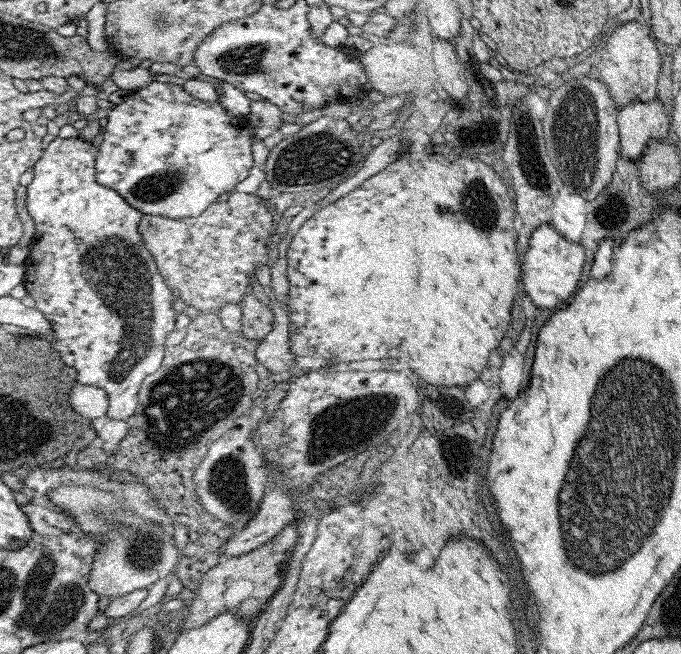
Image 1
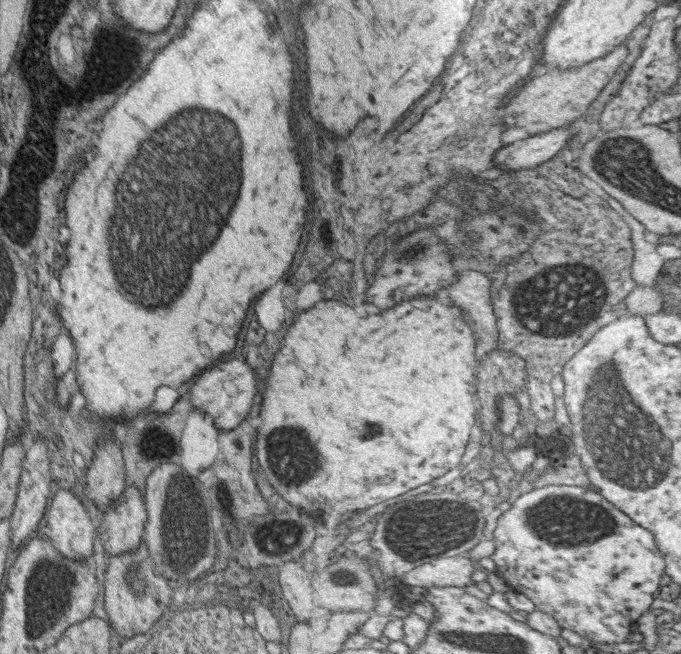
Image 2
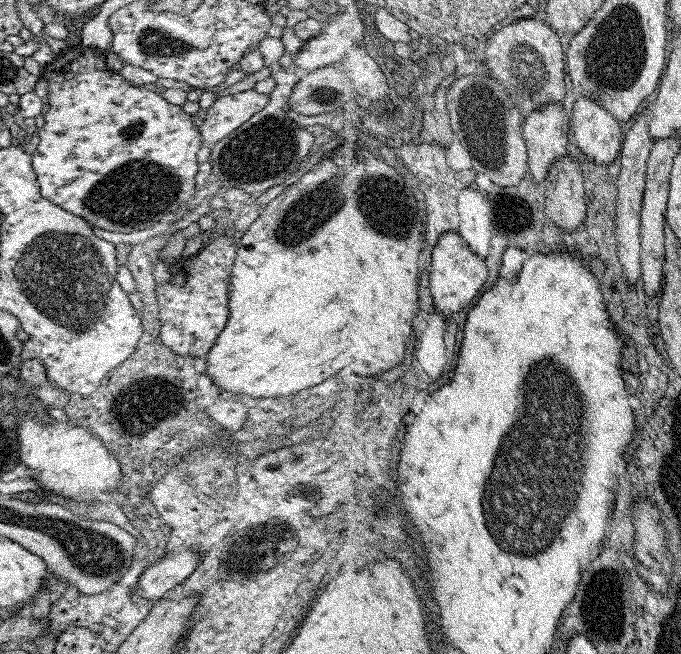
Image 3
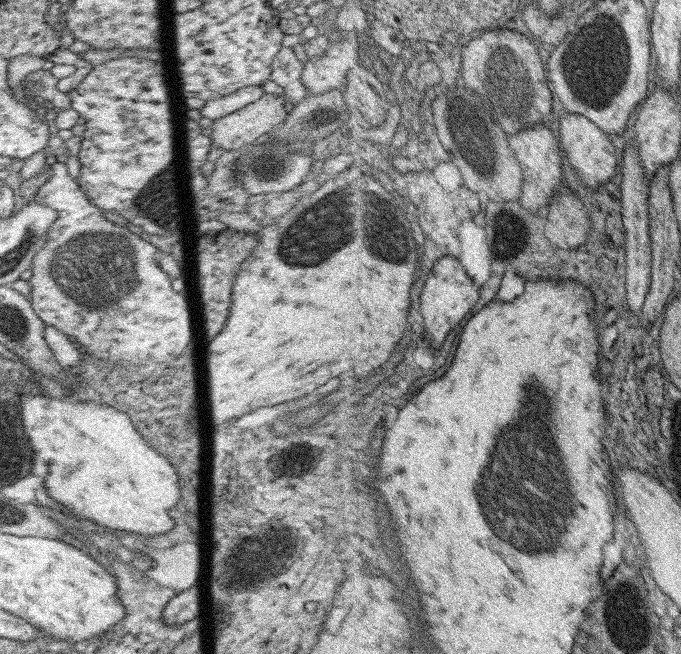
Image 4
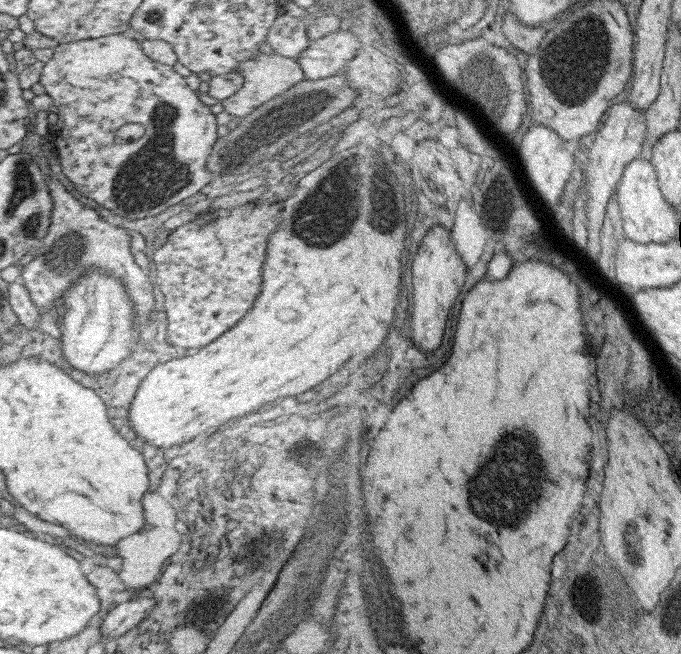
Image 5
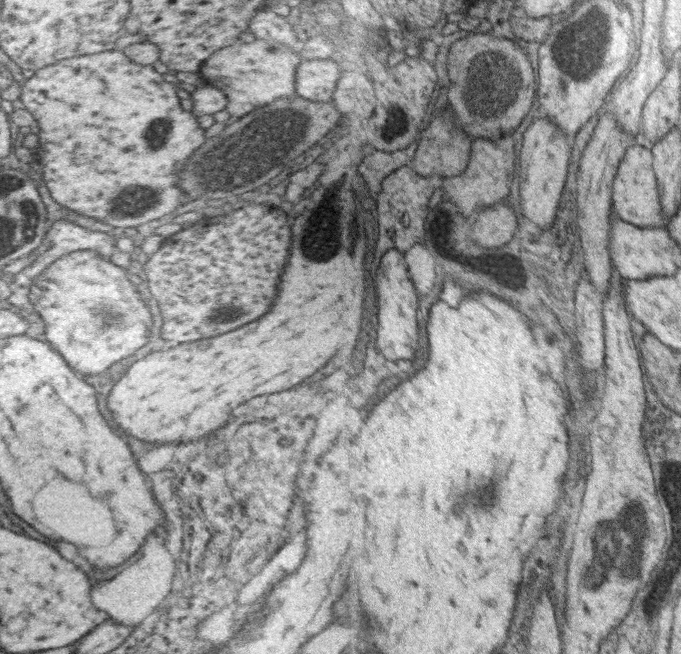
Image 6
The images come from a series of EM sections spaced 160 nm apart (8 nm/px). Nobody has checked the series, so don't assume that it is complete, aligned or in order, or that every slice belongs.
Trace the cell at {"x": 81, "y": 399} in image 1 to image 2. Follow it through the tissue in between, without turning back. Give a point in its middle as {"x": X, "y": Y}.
{"x": 667, "y": 327}

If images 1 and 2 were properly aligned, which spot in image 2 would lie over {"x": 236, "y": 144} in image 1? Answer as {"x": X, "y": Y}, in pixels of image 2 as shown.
{"x": 516, "y": 551}

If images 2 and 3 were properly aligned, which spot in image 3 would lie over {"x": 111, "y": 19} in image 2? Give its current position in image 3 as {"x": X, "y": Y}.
{"x": 625, "y": 637}

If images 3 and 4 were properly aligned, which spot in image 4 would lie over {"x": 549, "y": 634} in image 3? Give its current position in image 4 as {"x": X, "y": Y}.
{"x": 582, "y": 644}

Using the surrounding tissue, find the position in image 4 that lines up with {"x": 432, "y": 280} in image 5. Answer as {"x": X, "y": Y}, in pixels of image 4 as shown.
{"x": 426, "y": 305}

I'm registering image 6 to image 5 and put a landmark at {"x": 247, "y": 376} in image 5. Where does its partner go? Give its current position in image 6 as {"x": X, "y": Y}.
{"x": 236, "y": 372}

